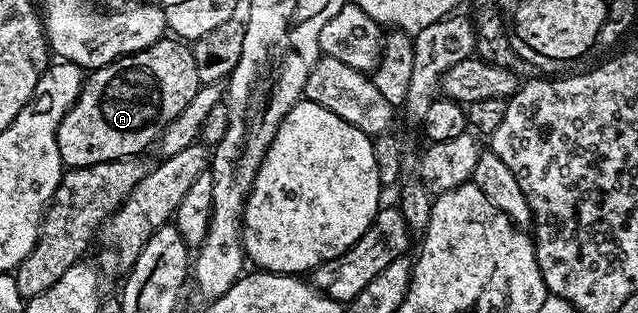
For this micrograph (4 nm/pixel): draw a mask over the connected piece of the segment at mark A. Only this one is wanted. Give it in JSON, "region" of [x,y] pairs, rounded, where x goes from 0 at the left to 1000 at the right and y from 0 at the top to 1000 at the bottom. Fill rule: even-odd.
{"region":[[[257,121],[248,128],[240,147],[234,147],[227,160],[212,166],[207,179],[193,179],[188,192],[179,192],[176,204],[166,204],[161,217],[150,217],[130,259],[130,284],[127,300],[114,326],[114,339],[102,364],[102,377],[96,377],[92,412],[89,415],[89,466],[96,479],[96,505],[100,527],[107,540],[132,537],[133,530],[146,530],[152,518],[171,518],[172,511],[194,511],[199,498],[215,498],[229,489],[229,473],[245,457],[255,412],[262,406],[265,390],[271,390],[271,377],[277,377],[277,364],[284,364],[290,351],[290,339],[296,339],[296,326],[303,326],[303,313],[309,300],[309,288],[315,278],[309,249],[309,208],[303,201],[303,173],[298,150],[288,131],[279,121]]]}

